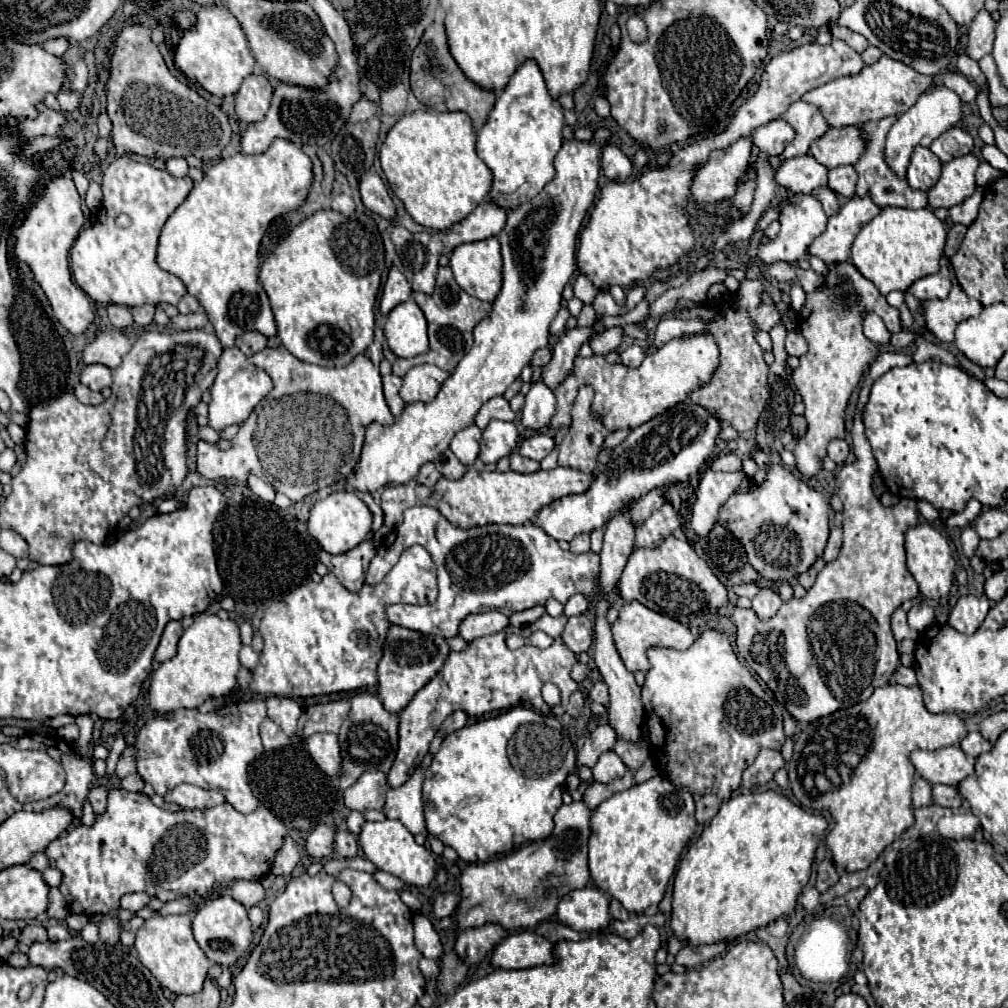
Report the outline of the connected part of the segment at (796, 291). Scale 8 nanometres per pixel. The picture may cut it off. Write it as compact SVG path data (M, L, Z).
M790 283L790 297L792 297L792 309L800 311L800 307L804 305L806 293L804 293L804 289L798 283Z

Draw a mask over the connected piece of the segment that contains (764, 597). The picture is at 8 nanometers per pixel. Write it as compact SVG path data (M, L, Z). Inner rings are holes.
M764 587L764 589L752 599L752 609L756 611L756 615L758 615L760 621L772 619L772 617L778 613L780 605L782 605L782 601L780 601L778 593L774 593L774 591L768 589L768 587Z

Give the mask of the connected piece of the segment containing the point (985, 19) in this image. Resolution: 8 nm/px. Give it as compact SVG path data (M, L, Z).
M980 11L976 15L976 19L970 25L970 33L968 33L968 47L966 53L972 59L982 59L984 55L992 53L992 41L994 41L994 27L996 21L992 19L992 15L988 11Z

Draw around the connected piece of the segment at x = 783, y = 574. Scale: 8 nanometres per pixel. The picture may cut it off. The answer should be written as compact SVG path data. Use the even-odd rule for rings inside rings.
M770 465L766 479L752 491L732 493L720 507L718 523L724 525L746 549L748 563L760 577L770 581L790 581L806 573L822 555L830 535L832 507L824 493L808 487L784 465Z

